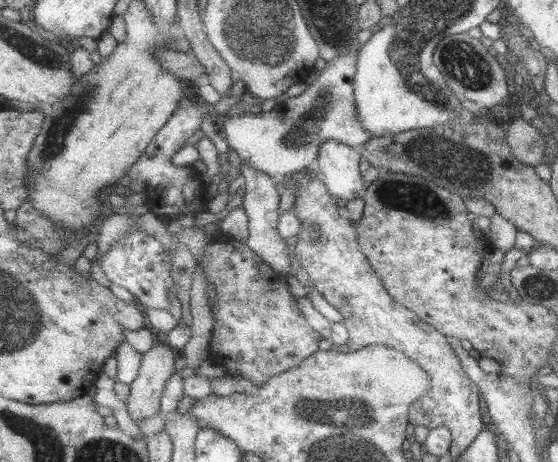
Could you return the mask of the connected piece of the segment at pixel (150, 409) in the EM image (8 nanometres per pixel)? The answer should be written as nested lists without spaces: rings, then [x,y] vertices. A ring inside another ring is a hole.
[[[157,336],[156,343],[145,352],[139,375],[126,400],[129,416],[136,424],[161,413],[162,396],[180,364],[180,353],[166,343],[164,336]]]

